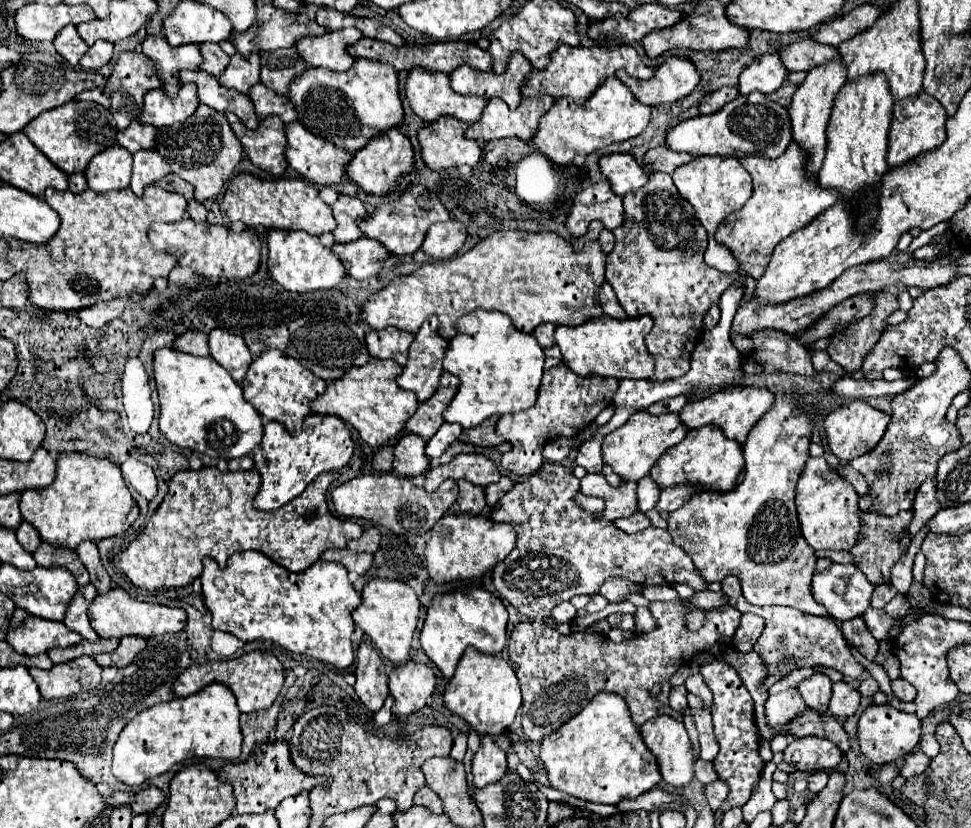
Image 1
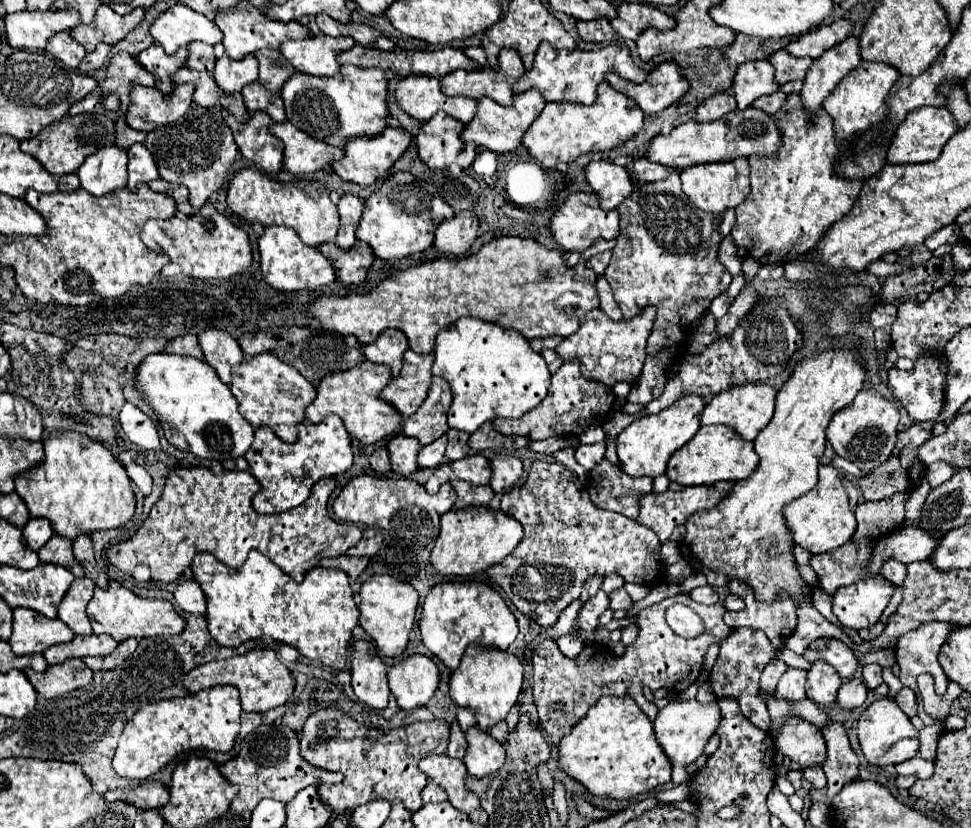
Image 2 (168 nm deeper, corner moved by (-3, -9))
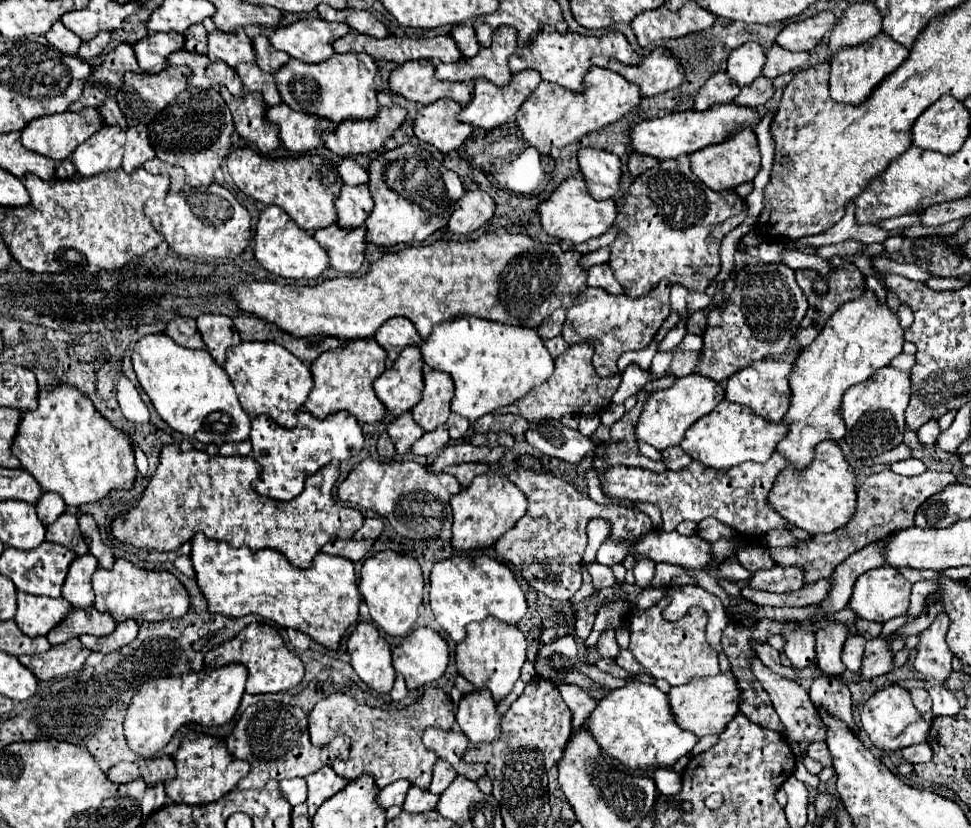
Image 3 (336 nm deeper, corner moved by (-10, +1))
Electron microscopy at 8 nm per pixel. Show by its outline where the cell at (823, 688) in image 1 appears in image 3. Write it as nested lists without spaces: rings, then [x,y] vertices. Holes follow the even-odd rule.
[[[830,621],[816,633],[816,657],[818,657],[816,661],[824,673],[842,675],[846,671],[846,667],[840,661],[840,655],[848,635],[850,633],[846,629],[846,623],[842,621]]]

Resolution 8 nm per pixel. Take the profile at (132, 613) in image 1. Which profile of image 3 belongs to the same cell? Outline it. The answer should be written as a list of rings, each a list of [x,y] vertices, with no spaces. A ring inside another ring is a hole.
[[[118,557],[110,571],[98,567],[92,577],[92,587],[96,593],[94,607],[98,611],[108,611],[114,617],[114,621],[134,619],[142,623],[142,621],[174,619],[174,617],[182,617],[182,613],[186,613],[190,605],[184,585],[172,573],[148,571],[148,569],[136,567],[124,557]]]

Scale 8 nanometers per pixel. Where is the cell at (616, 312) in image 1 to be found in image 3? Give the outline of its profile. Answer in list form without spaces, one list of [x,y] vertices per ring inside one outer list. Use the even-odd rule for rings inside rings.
[[[606,263],[590,267],[586,283],[588,283],[588,287],[600,287],[600,289],[606,289],[608,293],[622,293],[624,291],[620,287],[620,283],[616,281],[616,277],[612,275],[612,269]]]

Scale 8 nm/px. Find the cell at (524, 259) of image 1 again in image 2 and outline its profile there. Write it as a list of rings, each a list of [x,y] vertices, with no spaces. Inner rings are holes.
[[[499,237],[491,243],[483,245],[475,255],[463,259],[435,259],[429,263],[421,263],[397,273],[391,279],[385,279],[369,291],[369,295],[349,295],[349,297],[321,297],[311,305],[311,315],[331,331],[341,335],[355,335],[359,343],[369,345],[385,329],[401,329],[407,339],[409,347],[417,353],[431,353],[435,349],[437,333],[449,325],[453,325],[461,317],[477,317],[483,321],[499,323],[501,327],[517,329],[525,339],[535,337],[549,337],[549,335],[571,335],[579,329],[583,317],[599,309],[599,297],[595,289],[597,273],[579,261],[573,269],[565,265],[565,259],[559,251],[551,251],[533,239],[521,237]]]

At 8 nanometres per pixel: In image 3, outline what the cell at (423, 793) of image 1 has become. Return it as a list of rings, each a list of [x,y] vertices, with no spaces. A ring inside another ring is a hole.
[[[438,759],[436,765],[434,765],[434,777],[432,777],[430,791],[440,795],[440,793],[442,793],[454,779],[456,779],[456,771],[454,771],[454,767],[452,767],[448,761]]]

